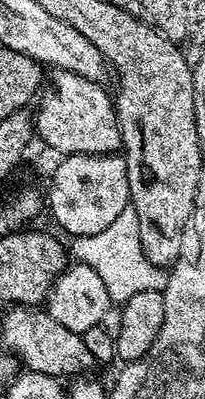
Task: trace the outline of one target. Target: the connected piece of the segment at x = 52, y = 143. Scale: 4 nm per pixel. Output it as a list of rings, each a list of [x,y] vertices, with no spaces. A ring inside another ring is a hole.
[[[61,70],[53,74],[54,88],[47,87],[41,93],[37,101],[38,113],[35,111],[32,116],[37,139],[42,139],[52,151],[62,152],[58,154],[63,157],[117,153],[122,147],[122,135],[111,93],[106,93],[103,85],[80,78],[80,74]]]

